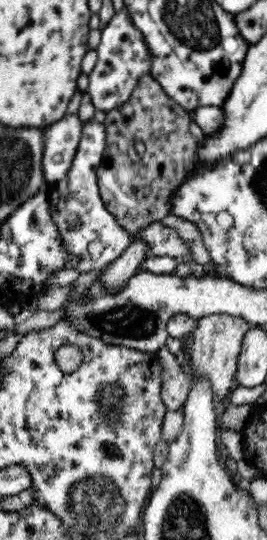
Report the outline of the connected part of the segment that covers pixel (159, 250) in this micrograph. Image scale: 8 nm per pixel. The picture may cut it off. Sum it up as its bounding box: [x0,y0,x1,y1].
[130,222,191,260]

